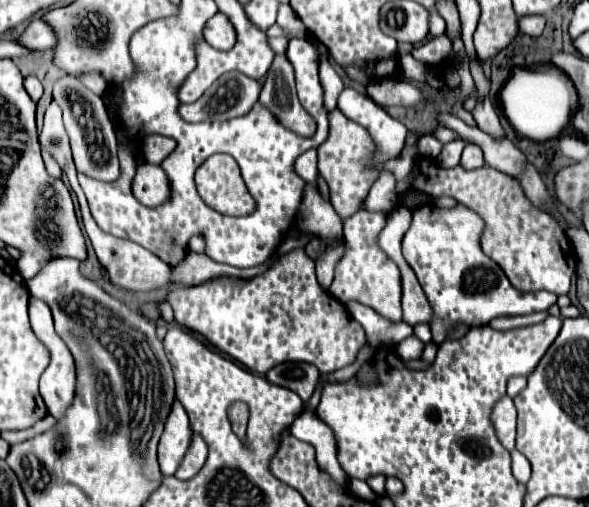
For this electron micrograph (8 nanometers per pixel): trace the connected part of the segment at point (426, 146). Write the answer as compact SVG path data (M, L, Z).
M421 136L419 138L419 152L423 156L429 156L429 158L437 158L439 152L441 152L443 144L439 140L435 140L433 136Z

